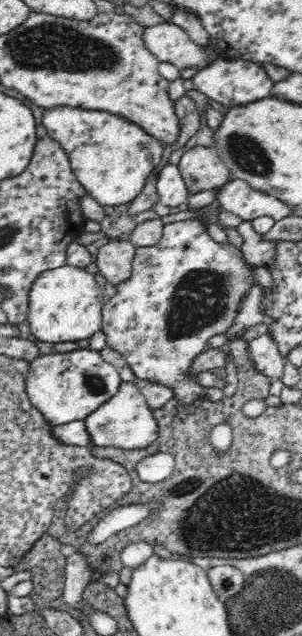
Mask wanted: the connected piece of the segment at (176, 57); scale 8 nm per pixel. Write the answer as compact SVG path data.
M166 22L150 27L143 27L142 41L144 47L156 56L161 62L166 61L173 63L176 67L202 67L206 61L206 46L196 45L188 35L185 28L180 27L177 23Z

